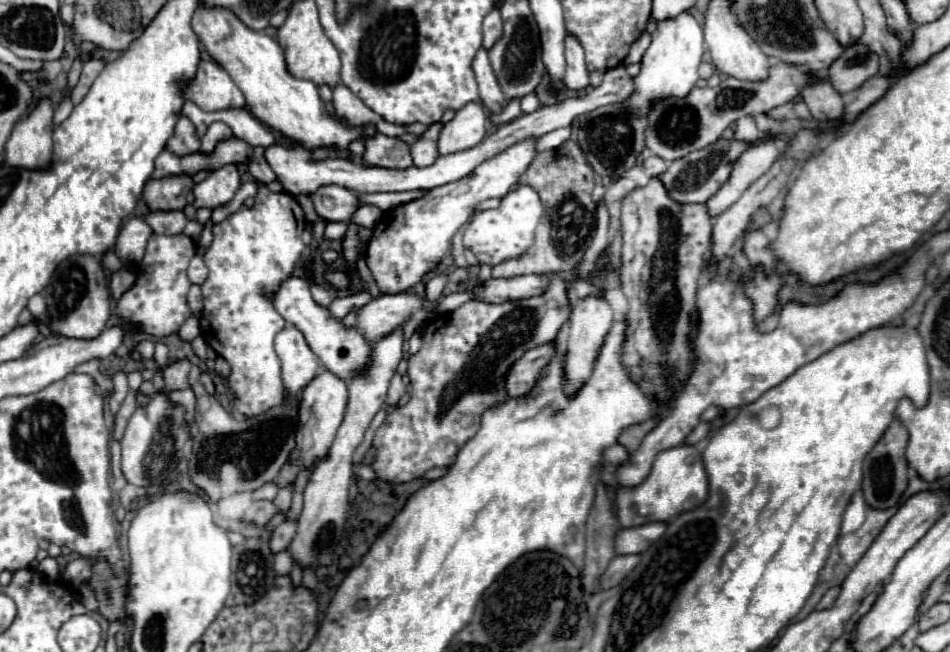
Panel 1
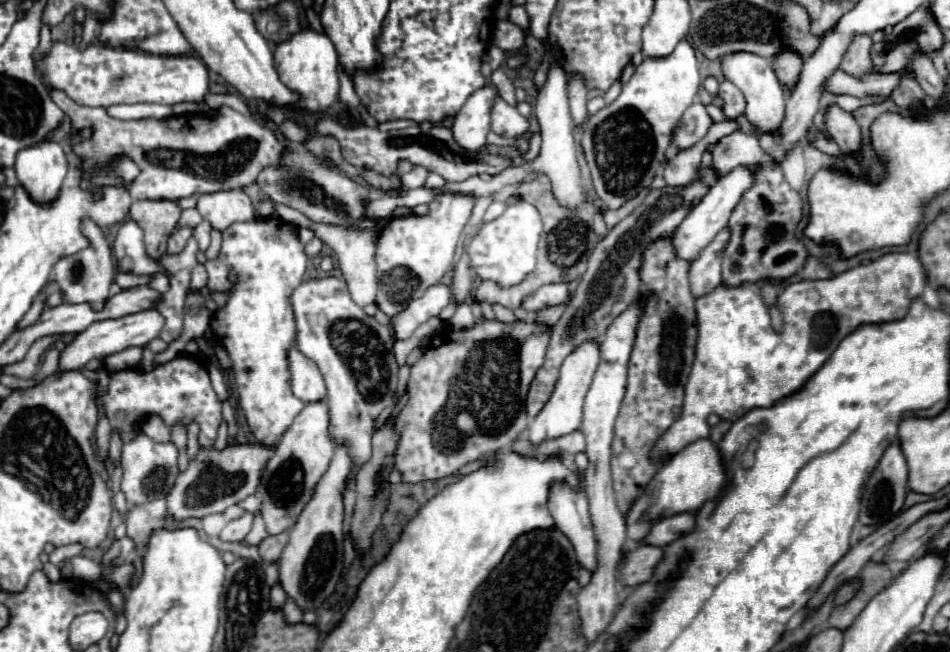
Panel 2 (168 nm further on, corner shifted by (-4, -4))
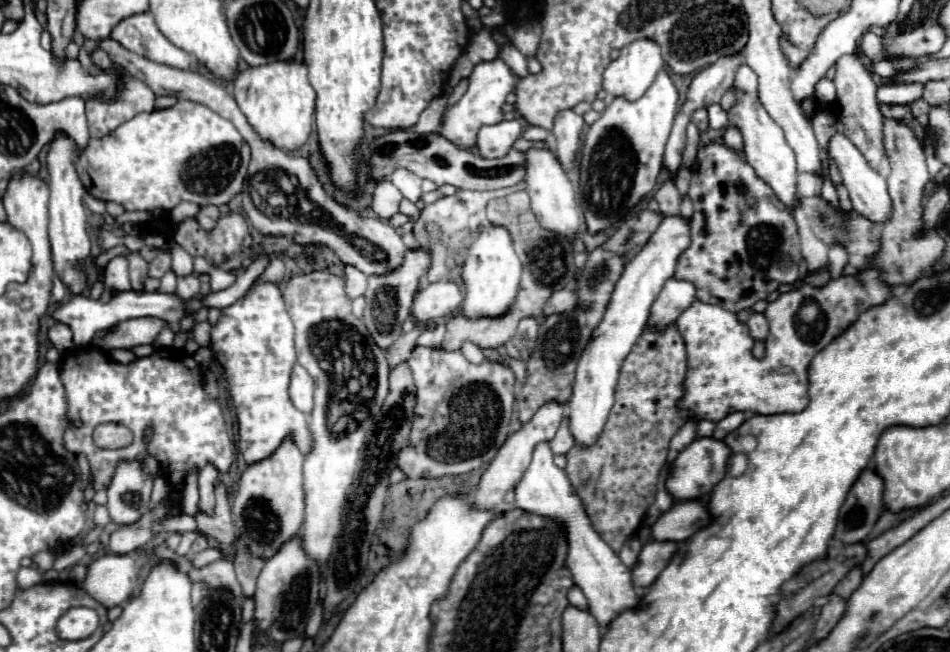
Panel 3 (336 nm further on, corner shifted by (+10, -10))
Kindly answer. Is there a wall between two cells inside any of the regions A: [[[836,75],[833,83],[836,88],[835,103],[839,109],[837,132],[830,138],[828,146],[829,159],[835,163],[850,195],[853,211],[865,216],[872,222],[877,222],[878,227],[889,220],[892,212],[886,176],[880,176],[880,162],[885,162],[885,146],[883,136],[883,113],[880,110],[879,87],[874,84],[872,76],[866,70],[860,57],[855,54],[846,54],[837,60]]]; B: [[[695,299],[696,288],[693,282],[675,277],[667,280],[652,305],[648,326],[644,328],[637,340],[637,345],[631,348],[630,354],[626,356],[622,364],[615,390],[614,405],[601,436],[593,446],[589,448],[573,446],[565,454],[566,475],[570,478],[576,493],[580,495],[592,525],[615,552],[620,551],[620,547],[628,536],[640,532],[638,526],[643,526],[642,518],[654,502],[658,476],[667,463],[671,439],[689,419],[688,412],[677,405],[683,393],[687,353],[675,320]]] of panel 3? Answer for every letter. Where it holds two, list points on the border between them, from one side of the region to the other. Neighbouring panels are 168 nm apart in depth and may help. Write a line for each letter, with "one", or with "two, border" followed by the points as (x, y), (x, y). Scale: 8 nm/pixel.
A: two, border (837, 132), (840, 131), (861, 153), (869, 165), (879, 171)
B: two, border (674, 323), (670, 322), (663, 327), (648, 325)

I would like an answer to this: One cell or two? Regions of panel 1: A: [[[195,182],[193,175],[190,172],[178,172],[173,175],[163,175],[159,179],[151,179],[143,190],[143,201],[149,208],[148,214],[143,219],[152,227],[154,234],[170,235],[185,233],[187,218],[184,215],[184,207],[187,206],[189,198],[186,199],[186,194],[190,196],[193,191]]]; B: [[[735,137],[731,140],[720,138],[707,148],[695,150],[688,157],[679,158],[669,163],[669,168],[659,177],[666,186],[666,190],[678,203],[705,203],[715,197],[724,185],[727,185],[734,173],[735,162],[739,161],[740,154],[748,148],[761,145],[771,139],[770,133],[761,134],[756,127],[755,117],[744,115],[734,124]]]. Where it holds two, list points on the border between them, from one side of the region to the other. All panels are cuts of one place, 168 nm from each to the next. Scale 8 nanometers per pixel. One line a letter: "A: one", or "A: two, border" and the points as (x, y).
A: two, border (150, 210), (178, 209), (183, 211)
B: two, border (762, 134), (751, 141), (743, 141), (735, 137)

